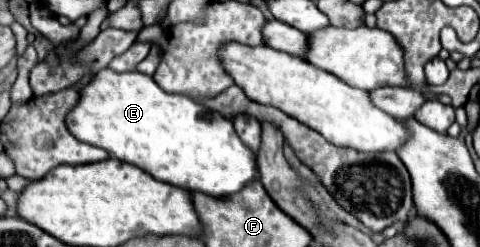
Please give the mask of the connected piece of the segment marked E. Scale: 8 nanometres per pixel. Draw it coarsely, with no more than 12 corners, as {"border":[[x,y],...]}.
{"border":[[97,71],[75,139],[211,197],[257,177],[229,119]]}

